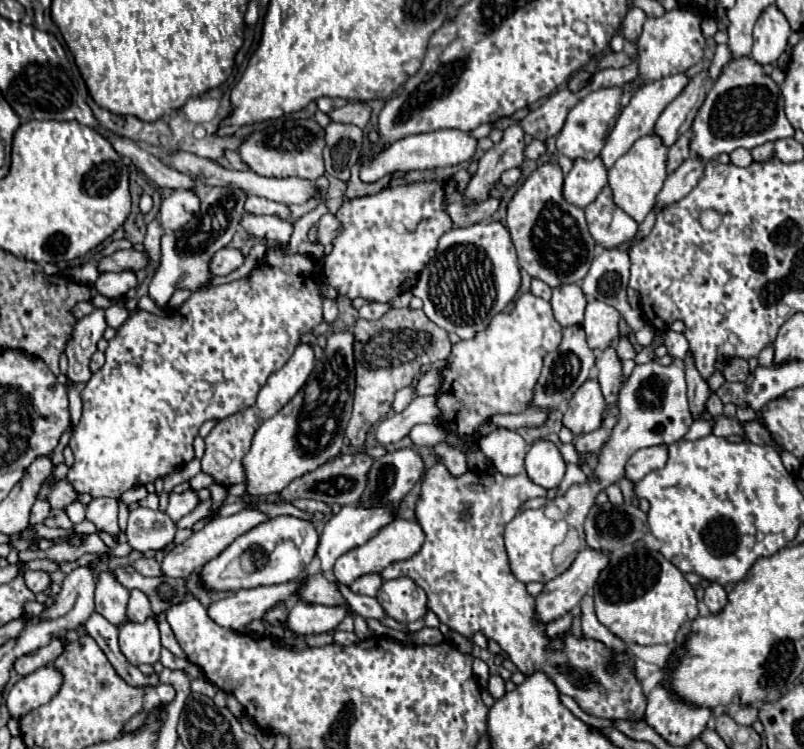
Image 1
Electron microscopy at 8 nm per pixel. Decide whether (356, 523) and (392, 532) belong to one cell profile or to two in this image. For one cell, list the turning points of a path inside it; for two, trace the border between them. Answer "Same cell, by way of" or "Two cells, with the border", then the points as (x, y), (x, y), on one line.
Two cells, with the border (331, 573), (339, 557), (350, 552), (351, 549), (367, 544), (367, 541), (370, 541), (371, 537), (374, 537), (381, 527), (395, 520)

